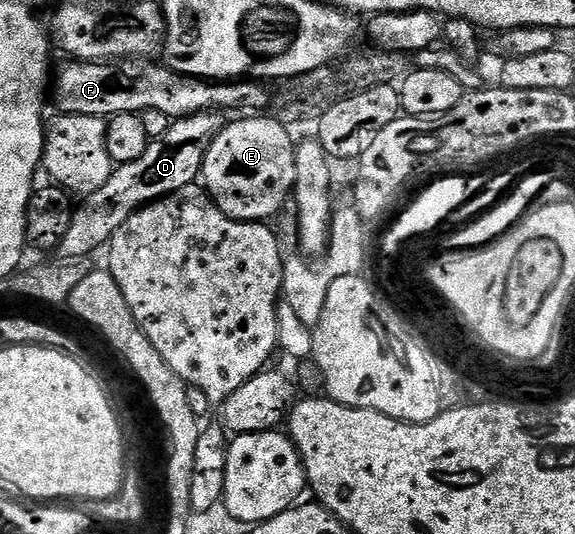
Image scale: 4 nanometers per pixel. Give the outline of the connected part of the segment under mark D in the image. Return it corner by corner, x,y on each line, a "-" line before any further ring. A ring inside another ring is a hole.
222,111
201,112
176,120
162,139
150,141
147,150
135,162
118,165
105,186
90,195
82,208
80,205
74,211
73,221
67,234
63,234
59,249
61,260
84,261
84,256
91,255
96,248
104,249
113,239
115,230
119,230
138,209
194,183
200,177
211,142
225,128
227,118
224,116

